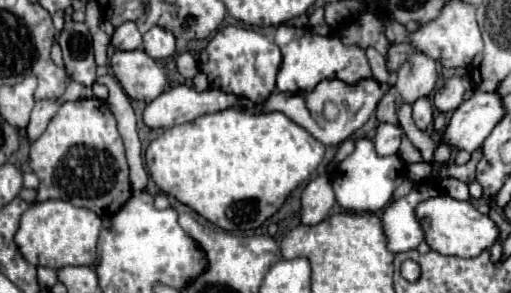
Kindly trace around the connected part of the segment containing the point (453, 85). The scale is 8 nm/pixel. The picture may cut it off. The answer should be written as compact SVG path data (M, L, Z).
M452 76L444 82L444 86L436 92L434 104L440 112L450 112L456 110L462 104L462 94L464 94L464 82L460 76Z

